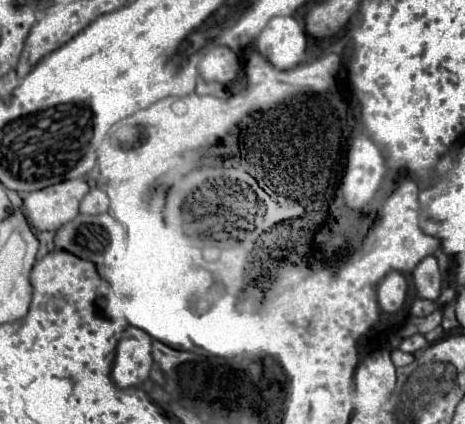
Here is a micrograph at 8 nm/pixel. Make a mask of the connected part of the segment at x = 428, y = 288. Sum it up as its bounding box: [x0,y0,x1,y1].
[412,255,442,299]

